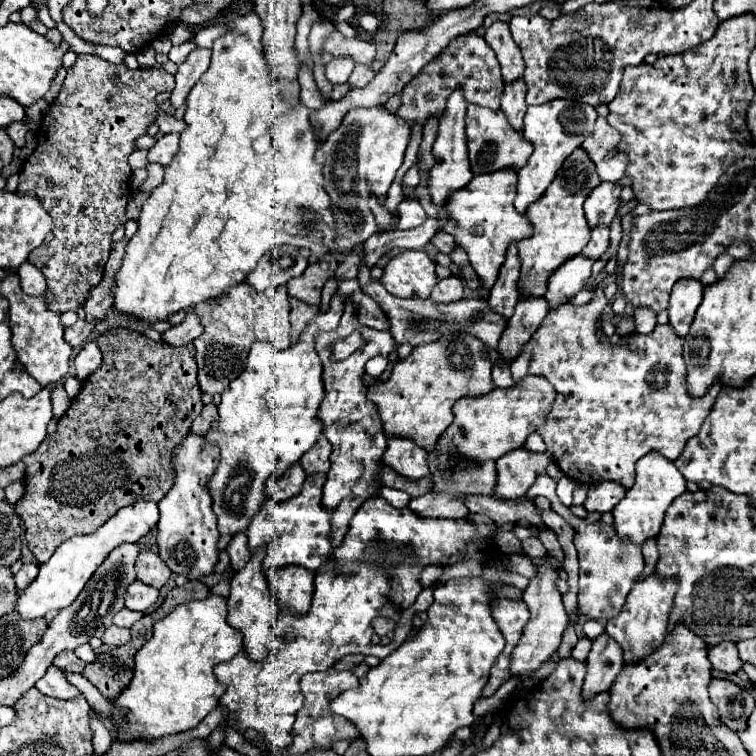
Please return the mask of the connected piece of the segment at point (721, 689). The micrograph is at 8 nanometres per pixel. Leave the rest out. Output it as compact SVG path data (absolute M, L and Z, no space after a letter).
M713 678L709 684L711 702L719 710L719 722L729 730L739 732L747 728L747 718L755 708L755 698L745 686L737 686L729 680Z

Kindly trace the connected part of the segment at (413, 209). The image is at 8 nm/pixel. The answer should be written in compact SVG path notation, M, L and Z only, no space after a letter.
M405 198L399 204L399 230L409 230L409 228L417 228L427 220L423 206L415 200L415 198Z

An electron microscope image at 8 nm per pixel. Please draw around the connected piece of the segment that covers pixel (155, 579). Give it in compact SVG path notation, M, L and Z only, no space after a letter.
M143 550L139 554L135 562L135 572L137 572L139 582L145 582L147 586L153 586L153 588L161 588L171 576L171 570L167 570L159 554L151 550Z

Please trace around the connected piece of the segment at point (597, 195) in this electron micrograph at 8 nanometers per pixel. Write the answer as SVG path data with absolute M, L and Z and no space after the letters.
M611 182L599 184L595 190L591 190L591 194L587 196L585 206L583 206L587 224L591 230L601 224L603 226L611 224L611 220L617 212L617 206L619 206L619 194L621 194L621 188Z

